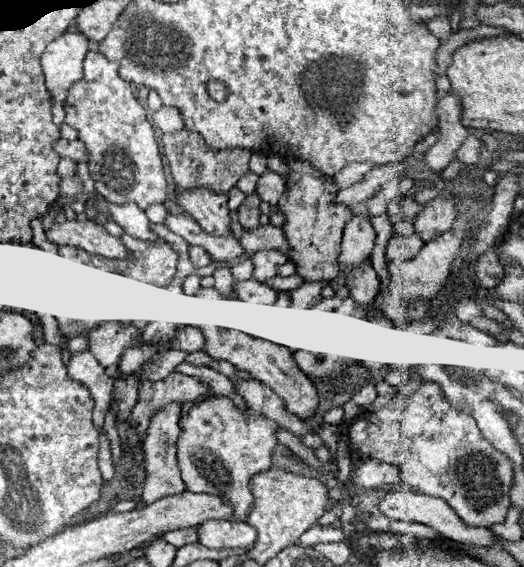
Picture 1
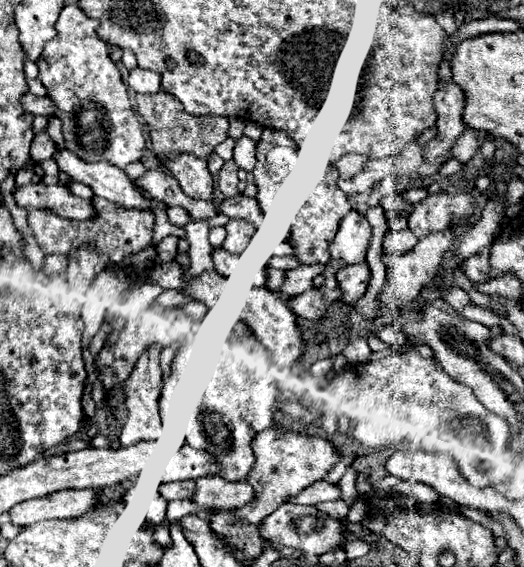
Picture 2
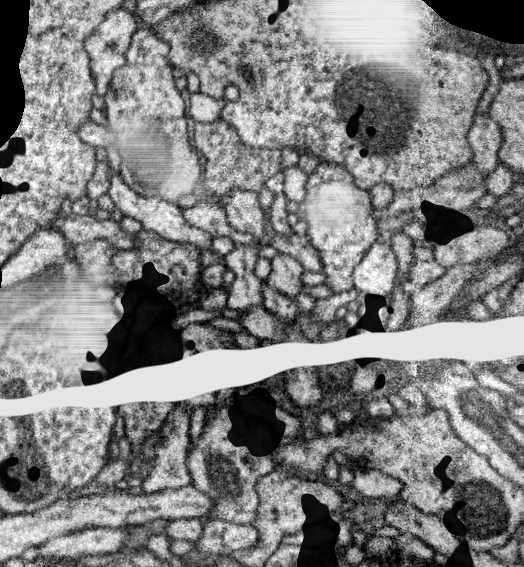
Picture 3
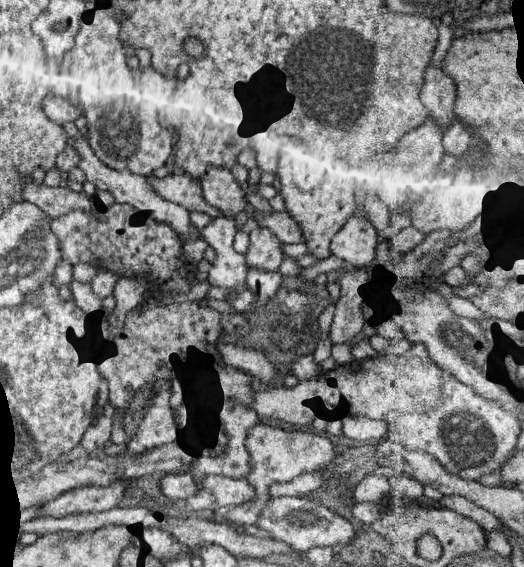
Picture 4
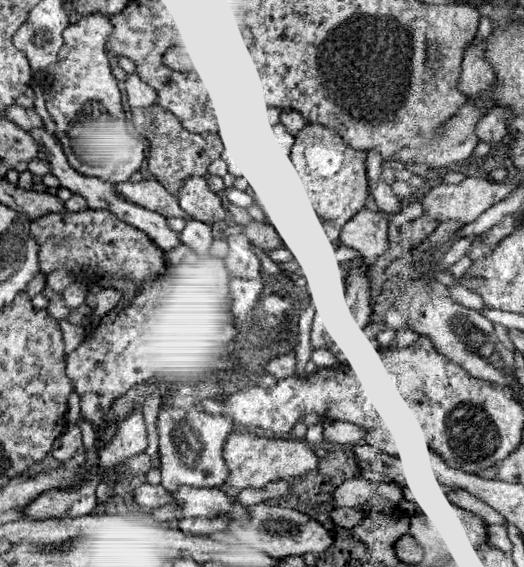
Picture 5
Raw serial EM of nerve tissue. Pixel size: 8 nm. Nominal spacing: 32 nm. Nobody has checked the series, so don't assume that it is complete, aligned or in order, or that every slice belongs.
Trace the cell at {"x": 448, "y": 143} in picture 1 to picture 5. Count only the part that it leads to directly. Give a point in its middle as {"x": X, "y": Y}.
{"x": 477, "y": 76}

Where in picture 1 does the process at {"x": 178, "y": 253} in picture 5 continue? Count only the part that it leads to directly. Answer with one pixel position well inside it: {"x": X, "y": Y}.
{"x": 192, "y": 286}

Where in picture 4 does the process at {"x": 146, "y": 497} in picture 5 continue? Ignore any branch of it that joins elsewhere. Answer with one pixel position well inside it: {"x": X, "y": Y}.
{"x": 175, "y": 486}

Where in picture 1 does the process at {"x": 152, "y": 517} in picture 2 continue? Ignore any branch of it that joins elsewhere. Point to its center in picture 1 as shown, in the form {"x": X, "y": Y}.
{"x": 160, "y": 554}

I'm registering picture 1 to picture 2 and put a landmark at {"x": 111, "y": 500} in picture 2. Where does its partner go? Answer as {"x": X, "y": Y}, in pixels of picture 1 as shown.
{"x": 136, "y": 560}

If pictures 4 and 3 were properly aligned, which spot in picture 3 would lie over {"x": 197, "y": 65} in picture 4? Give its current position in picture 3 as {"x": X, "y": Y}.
{"x": 246, "y": 87}

